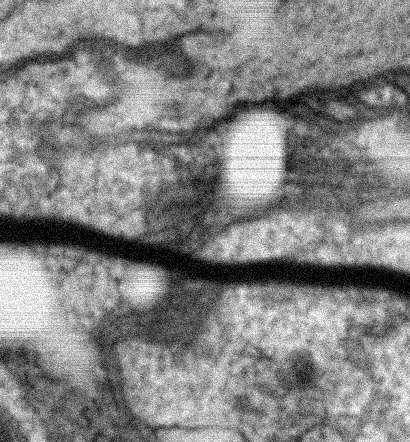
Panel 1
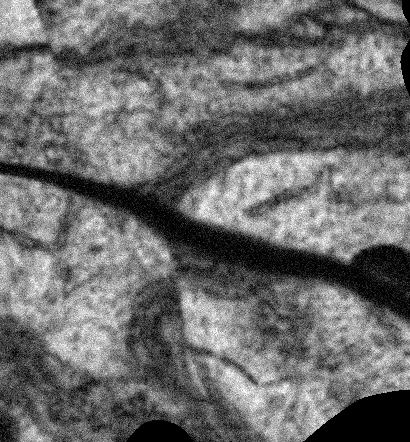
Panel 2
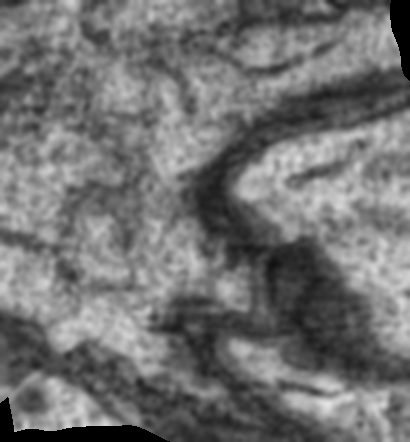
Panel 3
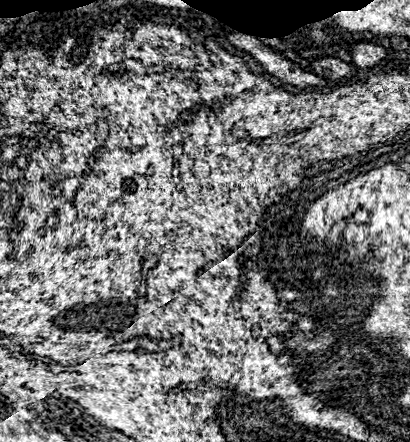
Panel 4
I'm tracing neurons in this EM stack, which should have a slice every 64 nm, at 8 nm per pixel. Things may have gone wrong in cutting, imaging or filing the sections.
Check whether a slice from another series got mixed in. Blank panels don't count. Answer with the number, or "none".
none

